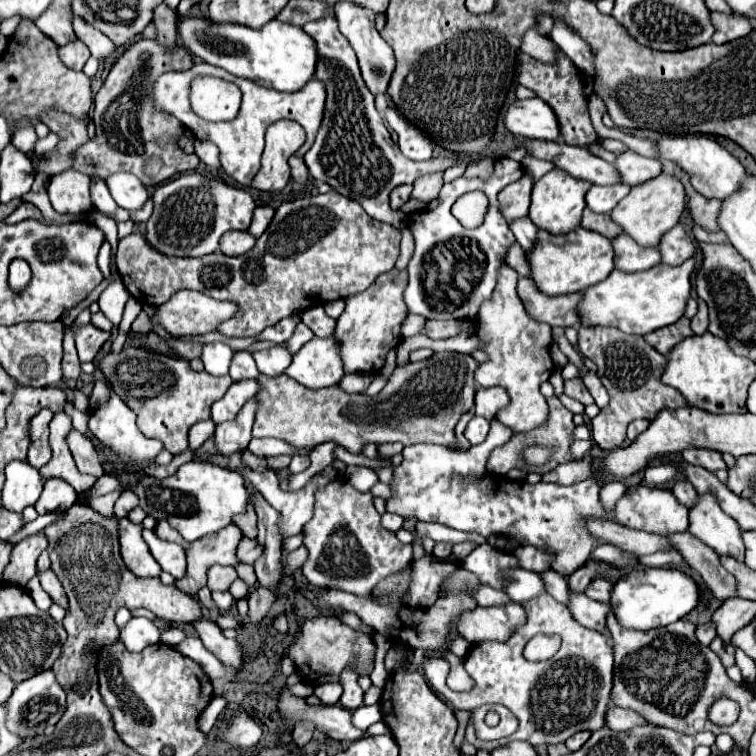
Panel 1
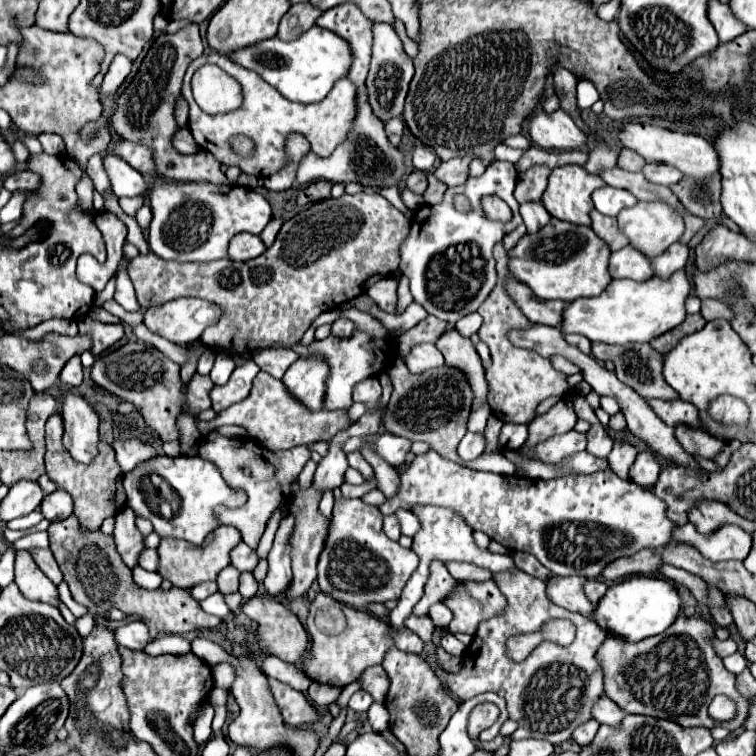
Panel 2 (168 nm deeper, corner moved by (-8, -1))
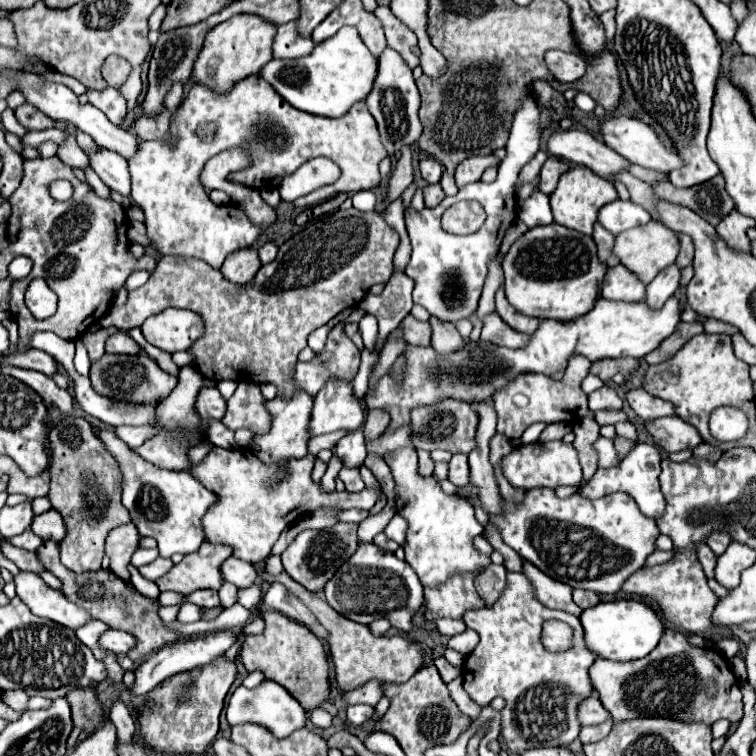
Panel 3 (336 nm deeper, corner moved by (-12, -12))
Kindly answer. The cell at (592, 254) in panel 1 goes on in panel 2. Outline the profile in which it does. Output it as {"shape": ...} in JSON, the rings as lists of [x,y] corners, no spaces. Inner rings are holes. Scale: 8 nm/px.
{"shape":[[[552,217],[540,231],[532,235],[526,233],[508,251],[508,257],[510,275],[516,281],[528,285],[538,299],[560,299],[570,303],[580,297],[602,293],[612,281],[612,277],[608,277],[608,245],[600,241],[592,227],[574,225],[556,217]]]}

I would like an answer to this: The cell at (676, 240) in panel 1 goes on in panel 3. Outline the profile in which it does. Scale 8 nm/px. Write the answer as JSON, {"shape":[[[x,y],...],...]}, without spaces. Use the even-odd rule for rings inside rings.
{"shape":[[[672,264],[664,268],[648,286],[646,286],[646,304],[652,308],[660,308],[680,286],[682,268],[678,264]]]}

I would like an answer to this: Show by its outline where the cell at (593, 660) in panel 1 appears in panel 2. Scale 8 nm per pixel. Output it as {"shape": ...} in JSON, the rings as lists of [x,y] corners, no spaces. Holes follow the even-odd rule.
{"shape":[[[520,569],[496,573],[494,583],[506,597],[506,607],[500,615],[494,615],[478,625],[472,643],[462,655],[460,673],[440,671],[442,681],[448,685],[454,699],[472,699],[484,691],[504,691],[508,715],[518,723],[512,739],[546,739],[552,745],[560,745],[572,737],[572,731],[592,717],[592,705],[604,695],[604,675],[596,661],[596,649],[606,639],[606,633],[594,625],[590,617],[572,613],[554,605],[546,597],[546,583]],[[564,617],[576,625],[576,639],[568,647],[556,643],[540,643],[524,661],[512,661],[506,657],[506,641],[518,633],[534,633],[548,619]]]}

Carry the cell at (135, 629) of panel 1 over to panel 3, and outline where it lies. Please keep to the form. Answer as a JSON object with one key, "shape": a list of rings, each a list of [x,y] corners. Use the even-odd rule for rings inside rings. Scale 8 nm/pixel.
{"shape":[[[108,630],[100,636],[100,646],[106,650],[112,650],[114,654],[128,654],[136,646],[136,638],[128,632]]]}

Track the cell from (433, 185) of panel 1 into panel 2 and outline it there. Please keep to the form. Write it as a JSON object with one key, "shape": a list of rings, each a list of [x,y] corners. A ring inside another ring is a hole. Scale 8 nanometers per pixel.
{"shape":[[[456,157],[450,159],[446,163],[440,163],[440,167],[434,171],[436,177],[440,177],[440,181],[444,181],[448,187],[454,185],[462,185],[468,179],[468,167],[472,163],[474,157]]]}

